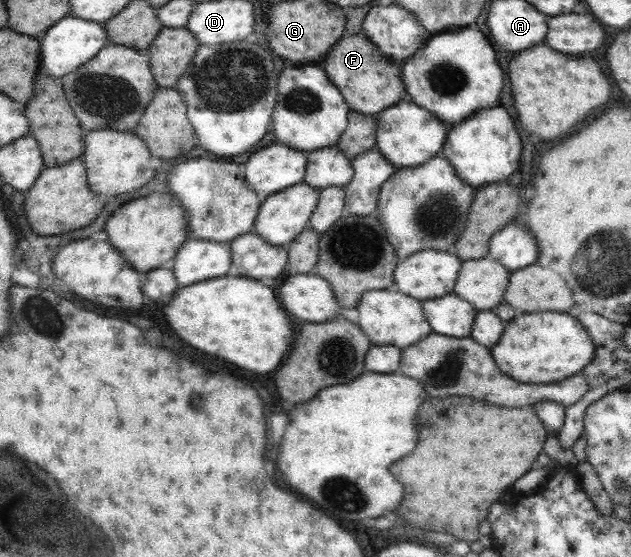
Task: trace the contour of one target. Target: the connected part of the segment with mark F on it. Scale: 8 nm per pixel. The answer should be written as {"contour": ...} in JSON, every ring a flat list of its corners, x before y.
{"contour":[[362,36,340,38,326,54,322,66,326,78,339,90,350,111,364,114,378,114,385,108,406,98,404,85,400,80,401,62,376,50]]}

